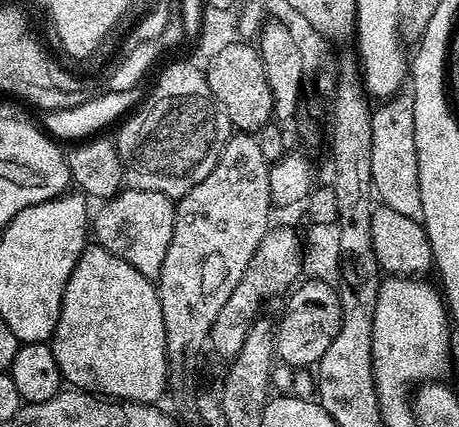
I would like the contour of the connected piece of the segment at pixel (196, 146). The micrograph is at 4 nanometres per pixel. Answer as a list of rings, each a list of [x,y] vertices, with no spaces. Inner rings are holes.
[[[190,62],[172,63],[151,88],[146,103],[118,128],[116,145],[125,185],[132,190],[164,192],[164,196],[175,200],[192,192],[216,168],[232,136],[228,116],[212,96],[203,67]]]

